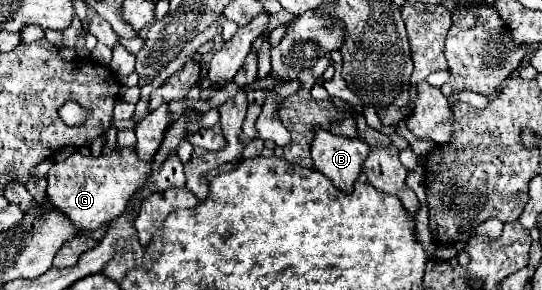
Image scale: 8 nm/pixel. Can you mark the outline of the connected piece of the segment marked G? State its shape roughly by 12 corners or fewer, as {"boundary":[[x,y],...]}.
{"boundary":[[134,147],[74,151],[48,173],[48,197],[98,229],[126,209],[148,163]]}

